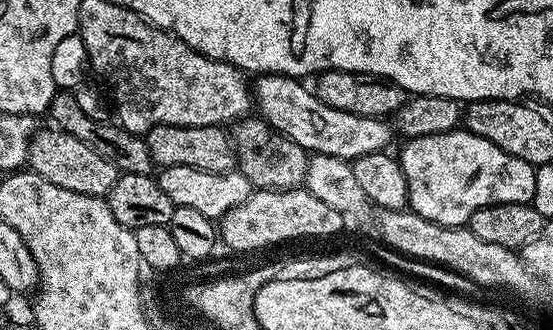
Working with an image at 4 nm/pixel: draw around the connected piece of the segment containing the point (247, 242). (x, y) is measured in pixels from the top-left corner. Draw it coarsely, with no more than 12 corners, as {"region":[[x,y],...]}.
{"region":[[306,189],[256,190],[221,220],[232,252],[344,230]]}

